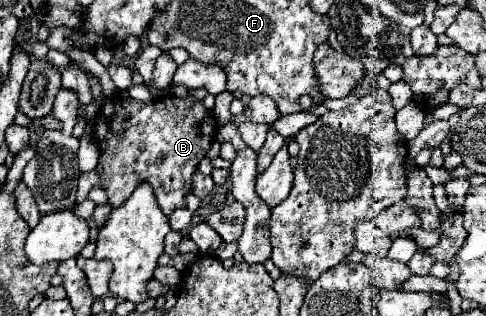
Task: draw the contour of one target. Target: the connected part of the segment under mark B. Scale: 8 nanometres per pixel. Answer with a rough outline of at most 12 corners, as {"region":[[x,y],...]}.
{"region":[[192,95],[106,97],[94,121],[100,183],[118,207],[150,181],[170,217],[218,123]]}

